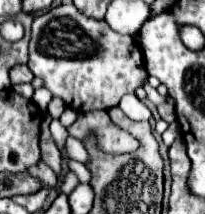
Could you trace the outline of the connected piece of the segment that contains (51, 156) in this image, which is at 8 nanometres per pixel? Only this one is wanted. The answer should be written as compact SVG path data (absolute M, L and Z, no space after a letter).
M47 115L41 123L40 149L42 149L42 161L46 165L50 165L56 175L60 175L60 171L62 171L62 157L60 157L60 151L58 151L58 147L56 147L49 130L51 121L52 117Z

